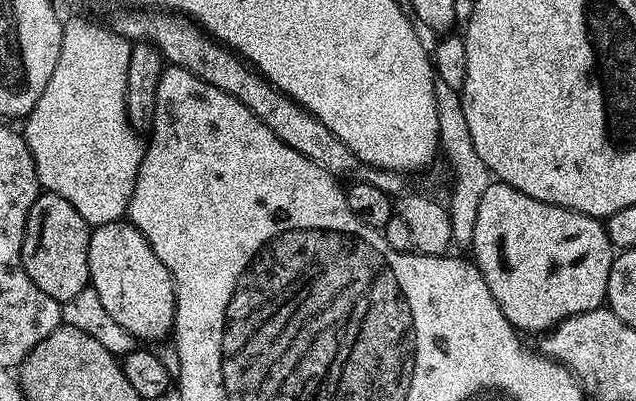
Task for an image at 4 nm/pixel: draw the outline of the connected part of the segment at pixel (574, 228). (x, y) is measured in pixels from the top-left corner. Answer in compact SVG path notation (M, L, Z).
M498 180L492 181L485 192L478 195L476 202L479 203L475 206L475 223L471 226L471 246L475 249L473 261L478 266L481 276L485 280L485 284L489 284L489 292L493 292L493 300L497 300L501 312L509 319L516 331L524 332L523 330L528 330L529 333L539 336L551 330L554 326L558 326L566 318L572 318L590 310L600 309L606 303L609 268L613 264L616 251L613 249L609 236L607 235L606 225L600 219L591 218L589 215L582 214L576 210L561 208L560 206L554 206L541 200L533 200L533 196L525 196L525 192L513 188L507 182Z

